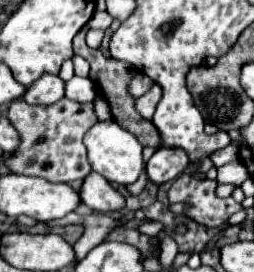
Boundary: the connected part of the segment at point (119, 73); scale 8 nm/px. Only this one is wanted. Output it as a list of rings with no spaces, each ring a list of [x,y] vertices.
[[[86,28],[74,38],[74,52],[80,54],[80,56],[84,56],[84,58],[90,62],[90,76],[88,76],[88,78],[96,84],[96,88],[98,88],[98,90],[104,94],[104,98],[108,100],[112,118],[114,118],[122,128],[126,128],[128,132],[132,132],[132,134],[140,140],[142,146],[154,146],[154,148],[160,146],[160,136],[158,136],[154,124],[148,122],[148,120],[144,120],[144,118],[140,118],[140,114],[138,114],[136,108],[134,108],[134,98],[128,94],[128,82],[130,82],[130,76],[134,74],[134,70],[130,70],[130,66],[124,64],[124,62],[120,62],[120,60],[104,58],[104,54],[102,54],[100,50],[88,48],[86,42],[84,42],[84,34],[86,34]]]

